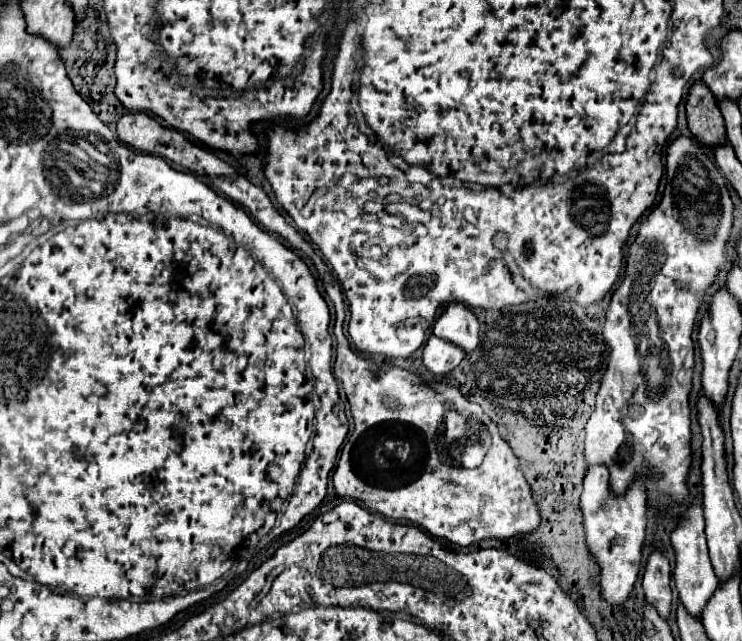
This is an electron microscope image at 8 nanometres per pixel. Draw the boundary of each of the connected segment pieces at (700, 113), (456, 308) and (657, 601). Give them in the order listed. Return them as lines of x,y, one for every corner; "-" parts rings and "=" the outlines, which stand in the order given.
704,82
692,86
686,108
688,108
688,128
698,142
710,148
726,144
724,118
720,114
714,94
708,90
=
450,304
434,322
434,336
456,344
464,354
470,354
478,346
478,320
464,304
=
652,552
644,578
642,578
642,588
646,594
646,602
652,604
658,614
668,622
670,610
672,610
672,590
670,590
670,564
664,554

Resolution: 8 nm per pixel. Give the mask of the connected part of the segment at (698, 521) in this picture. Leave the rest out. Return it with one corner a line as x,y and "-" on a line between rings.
700,498
694,500
692,506
688,506
682,522
678,524
678,528
672,532
670,536
672,546
676,550
676,570
674,570
674,582
680,594
680,602
682,606
688,610
690,616
700,618
704,612
704,606
708,604
708,600
712,598
712,594
718,588
718,580
716,574
712,570
710,564
710,556
708,556
708,548
706,548
706,534
704,534
704,516
702,516
702,502

